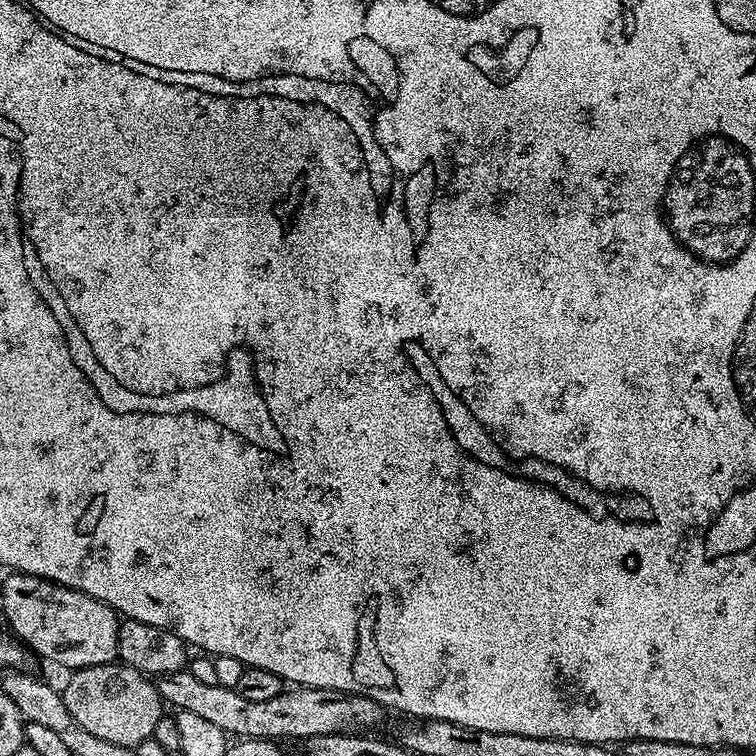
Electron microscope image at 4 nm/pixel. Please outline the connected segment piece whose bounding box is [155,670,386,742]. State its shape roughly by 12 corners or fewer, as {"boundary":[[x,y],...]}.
{"boundary":[[191,671],[155,681],[165,705],[232,738],[364,734],[369,696],[293,687],[266,702]]}

